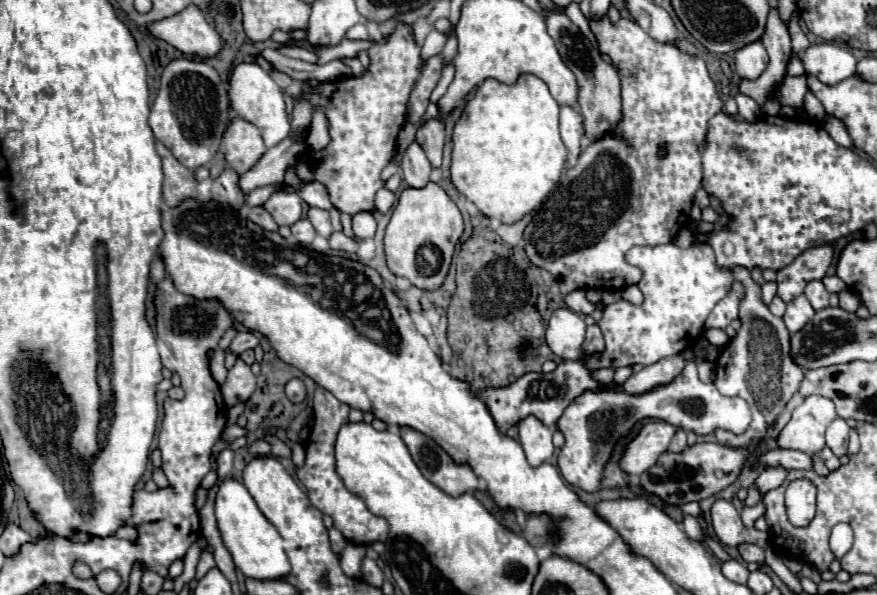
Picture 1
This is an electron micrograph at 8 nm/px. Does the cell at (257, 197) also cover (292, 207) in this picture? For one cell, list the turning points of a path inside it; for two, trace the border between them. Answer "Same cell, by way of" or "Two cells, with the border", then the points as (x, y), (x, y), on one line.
Two cells, with the border (263, 206), (266, 203), (266, 200), (268, 200), (268, 198), (270, 198), (270, 196), (273, 193), (276, 193), (277, 191), (283, 191)

